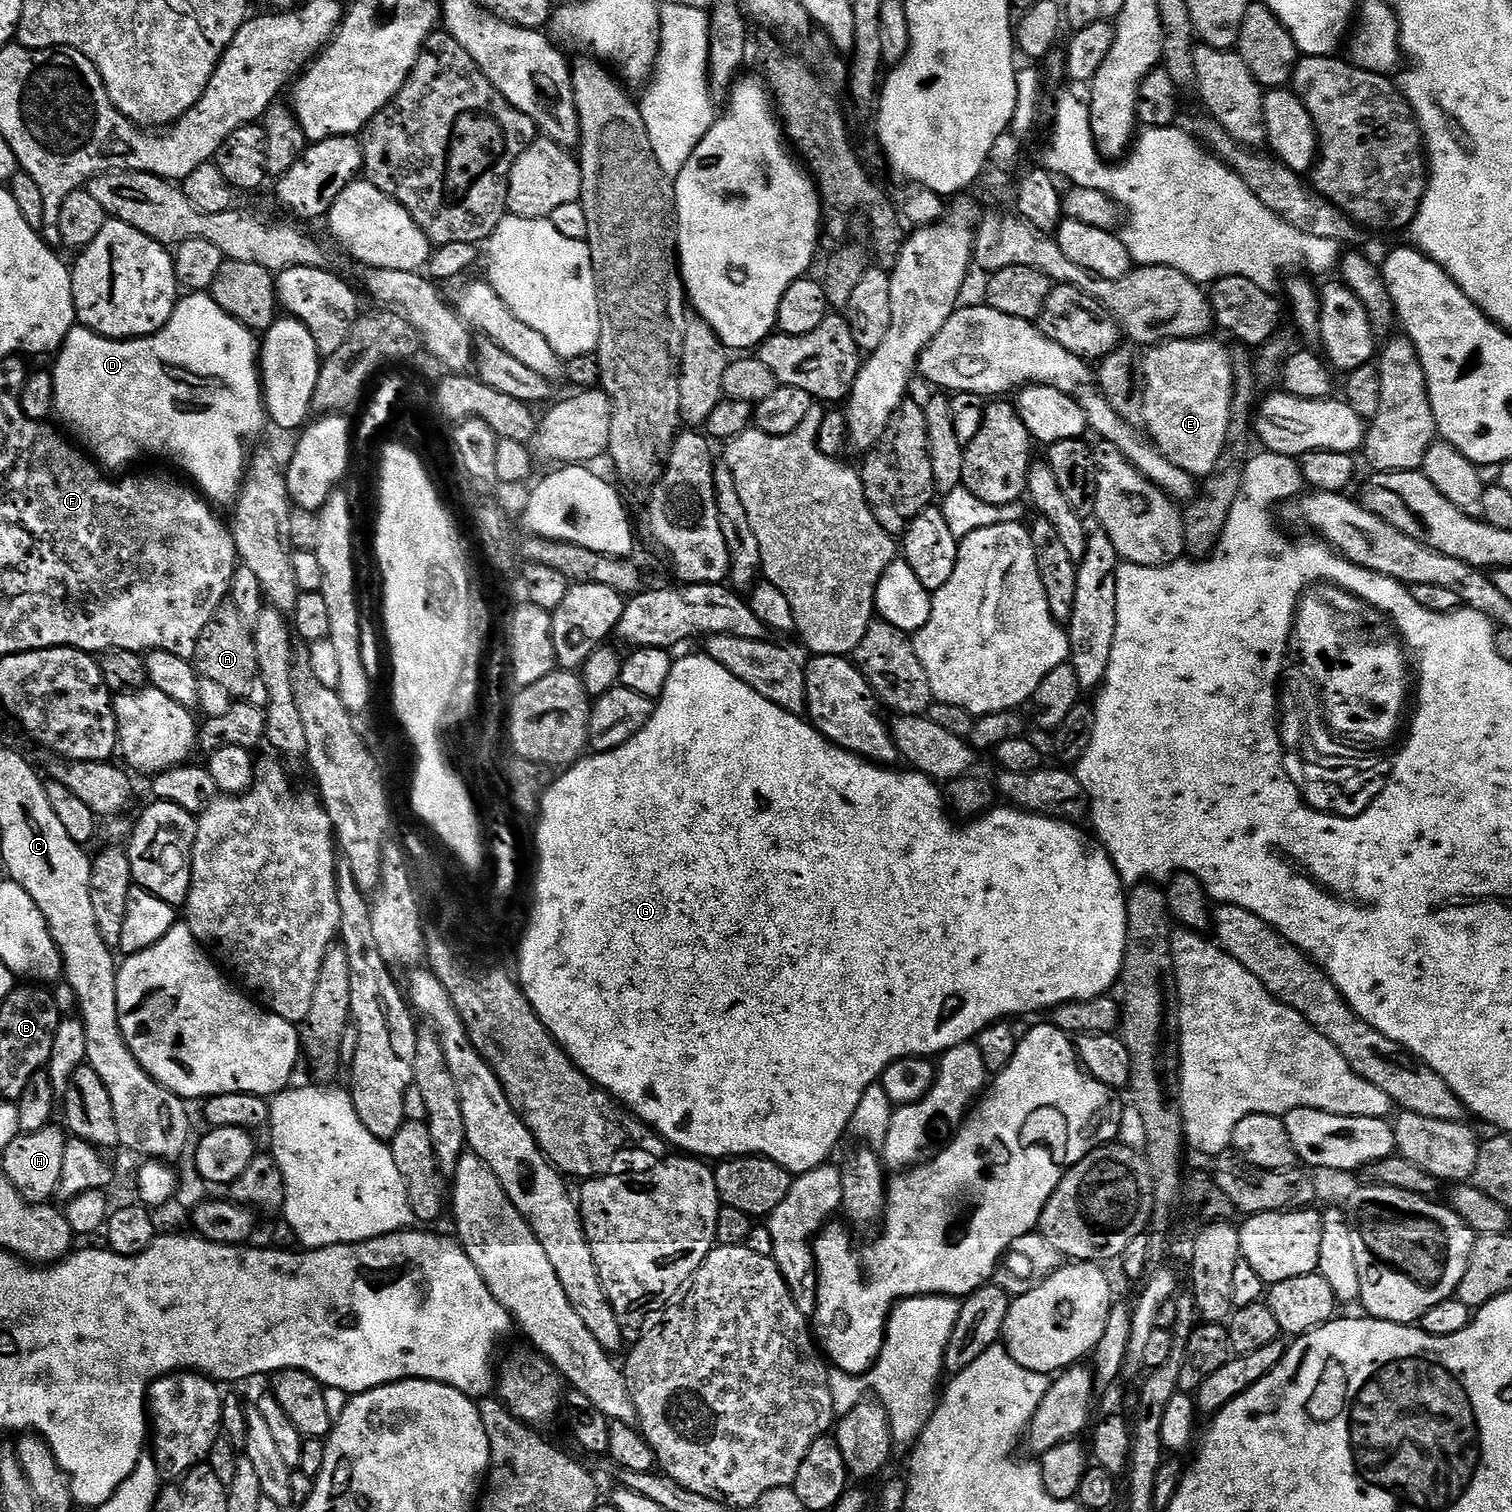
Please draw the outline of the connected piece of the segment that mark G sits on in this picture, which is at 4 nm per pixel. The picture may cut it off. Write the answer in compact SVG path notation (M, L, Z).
M705 654L684 656L673 663L664 692L655 701L650 722L646 722L643 730L634 734L630 742L618 746L613 752L588 754L585 759L588 764L580 764L580 768L563 769L549 786L548 800L544 800L544 828L540 828L540 908L536 908L532 932L528 932L528 940L524 940L524 978L520 981L521 987L526 990L528 998L532 997L531 1003L536 1004L536 1012L548 1020L548 1028L552 1028L552 1032L564 1040L564 1045L568 1044L568 1052L580 1060L583 1068L588 1068L588 1076L596 1076L599 1084L608 1084L616 1096L628 1100L629 1106L640 1112L643 1124L663 1136L671 1147L673 1144L681 1148L684 1151L681 1153L707 1158L712 1162L734 1156L765 1156L781 1164L790 1173L809 1172L829 1163L831 1156L828 1155L839 1146L844 1132L846 1136L849 1131L854 1110L858 1110L858 1102L862 1102L862 1094L866 1094L871 1084L879 1081L895 1060L907 1060L910 1056L936 1058L957 1048L959 1044L975 1041L980 1031L991 1024L1009 1018L1028 1018L1032 1016L1031 1012L1047 1013L1059 1004L1106 996L1113 991L1111 988L1117 987L1126 954L1128 898L1125 885L1120 883L1120 875L1104 845L1093 839L1087 831L1084 833L1080 826L1067 820L1035 816L1033 812L1022 812L1011 806L993 807L983 816L969 819L965 828L959 828L952 824L951 815L944 816L946 801L937 781L915 770L892 772L896 770L873 764L870 760L839 748L837 744L831 744L807 719L767 701L757 690L746 686L745 682L730 674L725 666L720 666Z

